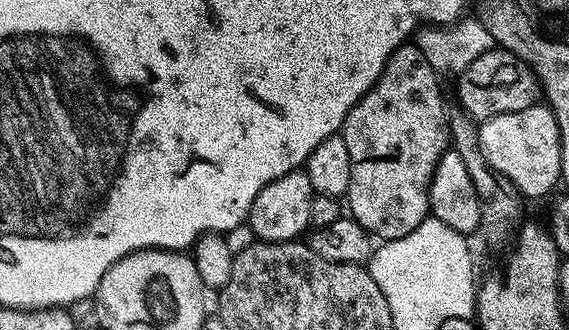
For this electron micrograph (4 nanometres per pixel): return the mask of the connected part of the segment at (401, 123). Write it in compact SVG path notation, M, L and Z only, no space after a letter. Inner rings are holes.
M415 45L402 46L392 54L376 84L357 101L354 109L350 111L344 122L342 134L346 141L346 149L350 149L350 185L348 186L346 202L348 202L349 209L352 210L349 211L351 218L358 220L368 231L369 235L377 240L387 241L398 237L406 237L406 233L414 233L414 229L418 229L418 225L422 225L422 221L429 218L428 186L438 161L450 147L450 119L447 114L444 116L444 99L440 96L439 81L441 80L438 78L438 74L430 67L422 52Z

